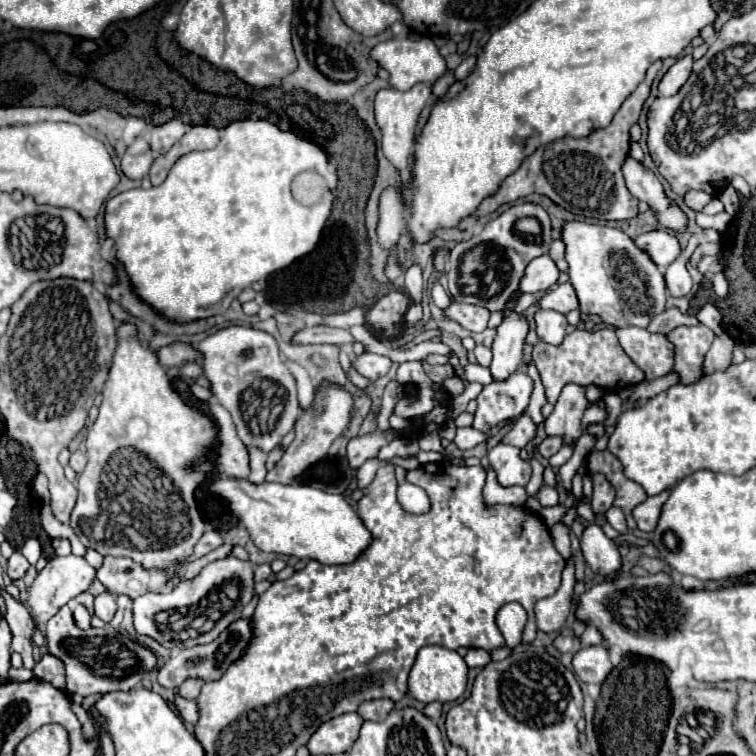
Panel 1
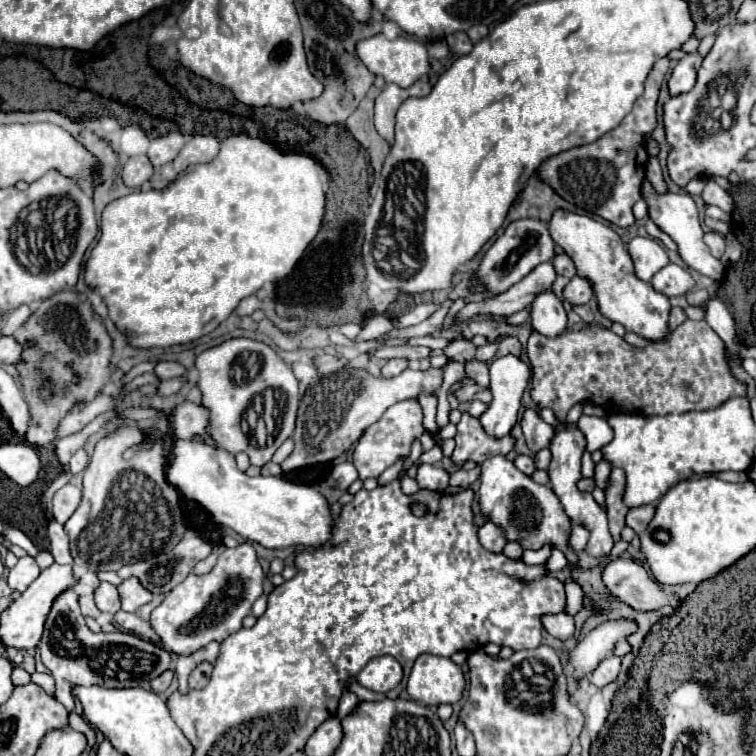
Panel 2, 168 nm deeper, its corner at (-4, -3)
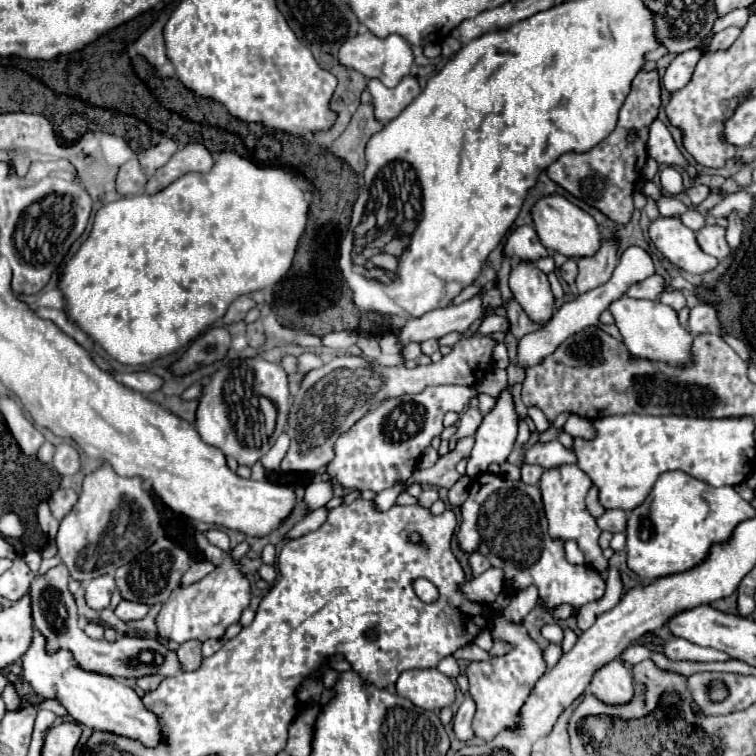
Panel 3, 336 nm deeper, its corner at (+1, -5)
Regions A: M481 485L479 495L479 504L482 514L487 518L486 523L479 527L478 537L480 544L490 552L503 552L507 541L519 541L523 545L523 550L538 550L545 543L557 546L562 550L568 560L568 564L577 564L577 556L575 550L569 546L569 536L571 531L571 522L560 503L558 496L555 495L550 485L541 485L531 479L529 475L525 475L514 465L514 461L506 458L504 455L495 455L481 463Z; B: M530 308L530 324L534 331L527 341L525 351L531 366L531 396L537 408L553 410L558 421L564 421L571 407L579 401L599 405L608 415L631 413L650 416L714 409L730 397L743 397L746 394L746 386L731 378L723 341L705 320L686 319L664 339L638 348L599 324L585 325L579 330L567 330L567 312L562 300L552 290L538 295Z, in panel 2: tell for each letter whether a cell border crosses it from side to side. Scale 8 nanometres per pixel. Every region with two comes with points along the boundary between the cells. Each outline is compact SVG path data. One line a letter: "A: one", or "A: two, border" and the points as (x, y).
A: two, border (487, 519), (493, 520), (504, 531), (507, 540)
B: two, border (567, 330), (554, 338), (549, 338), (544, 334), (534, 331)

